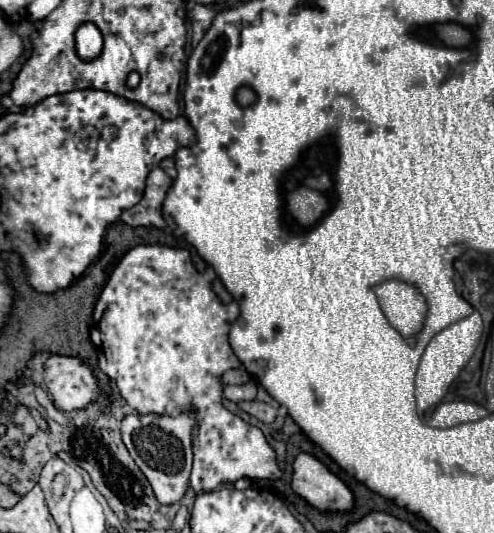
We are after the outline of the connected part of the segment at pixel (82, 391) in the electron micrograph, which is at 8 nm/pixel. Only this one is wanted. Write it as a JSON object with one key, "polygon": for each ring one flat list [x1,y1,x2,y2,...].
{"polygon":[[51,355,45,361,45,385,61,411,77,411,99,399,97,377,81,357]]}

